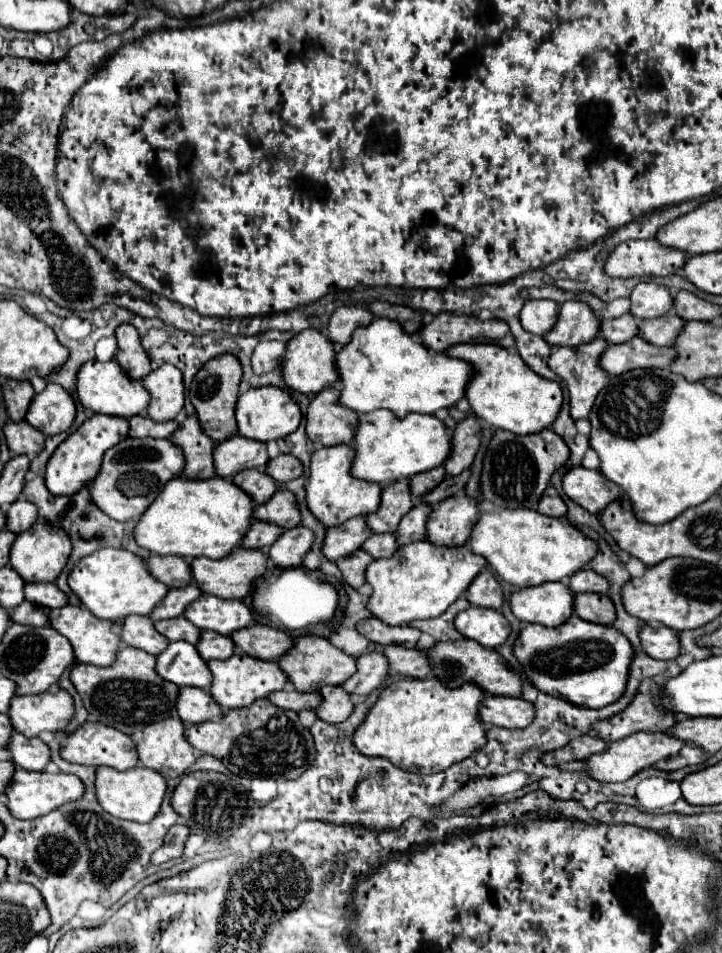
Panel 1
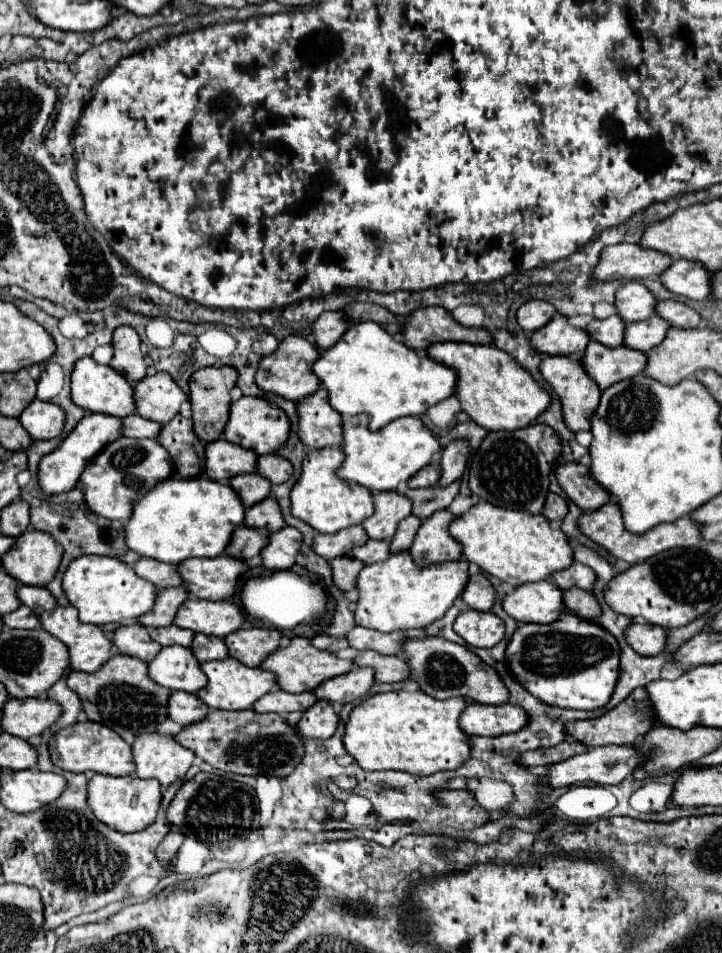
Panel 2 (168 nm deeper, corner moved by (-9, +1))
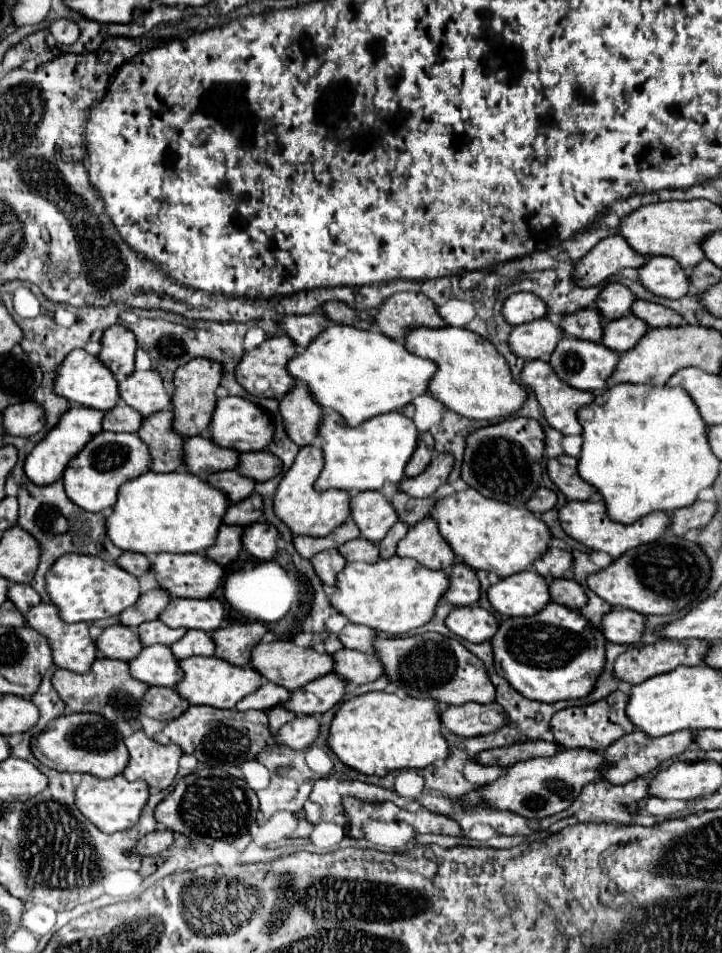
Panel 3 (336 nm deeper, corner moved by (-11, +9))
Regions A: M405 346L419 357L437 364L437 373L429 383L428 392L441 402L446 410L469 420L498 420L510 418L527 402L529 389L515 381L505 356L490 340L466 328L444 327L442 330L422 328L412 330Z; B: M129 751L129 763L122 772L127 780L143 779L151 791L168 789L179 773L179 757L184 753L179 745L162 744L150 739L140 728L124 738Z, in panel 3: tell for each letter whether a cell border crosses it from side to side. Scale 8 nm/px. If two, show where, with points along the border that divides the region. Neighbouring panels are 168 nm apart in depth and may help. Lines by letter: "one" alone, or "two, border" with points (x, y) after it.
A: one
B: one

